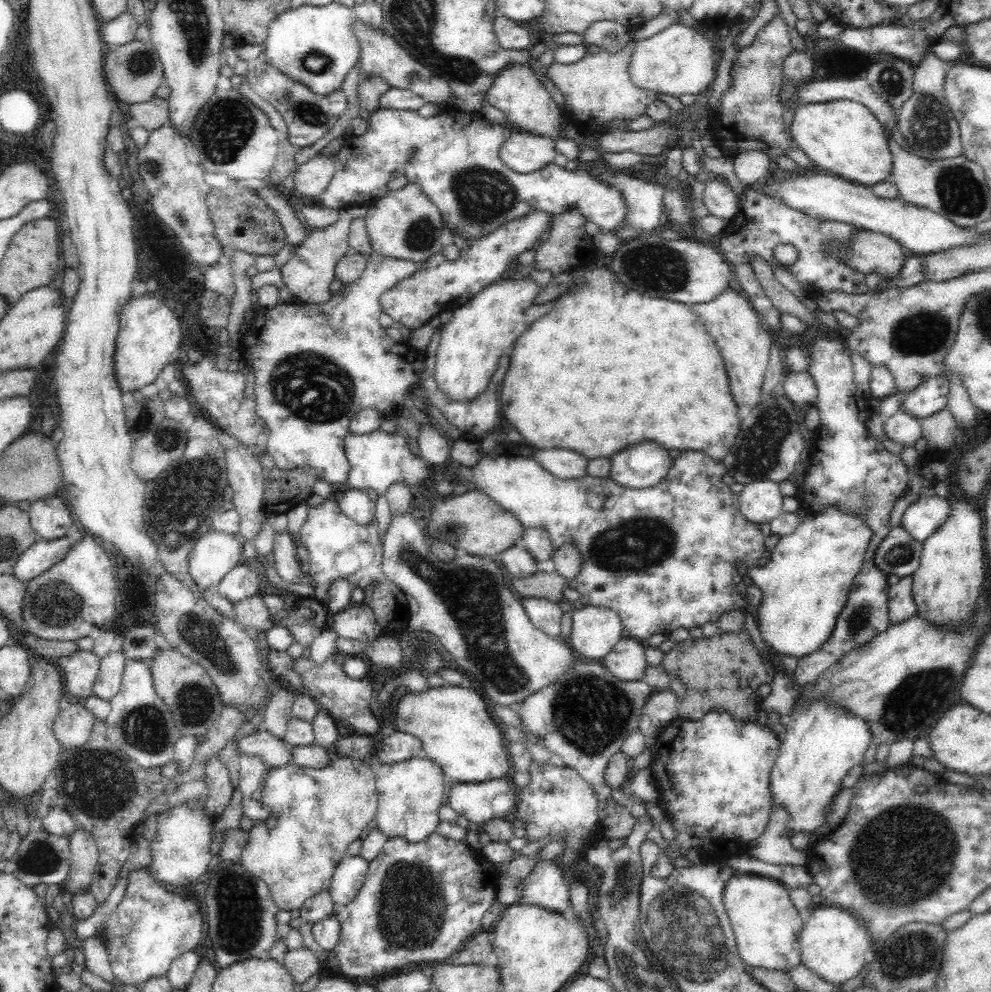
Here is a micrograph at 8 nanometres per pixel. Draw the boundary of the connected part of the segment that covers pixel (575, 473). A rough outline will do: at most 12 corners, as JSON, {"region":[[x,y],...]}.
{"region":[[534,450],[534,460],[556,478],[587,474],[588,458],[570,450]]}

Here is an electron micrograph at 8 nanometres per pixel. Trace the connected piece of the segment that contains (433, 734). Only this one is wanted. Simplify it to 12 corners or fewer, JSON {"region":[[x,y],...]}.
{"region":[[466,684],[412,692],[398,731],[453,783],[509,777],[503,731]]}

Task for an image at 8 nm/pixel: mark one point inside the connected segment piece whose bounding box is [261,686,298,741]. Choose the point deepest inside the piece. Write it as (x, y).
(279, 711)

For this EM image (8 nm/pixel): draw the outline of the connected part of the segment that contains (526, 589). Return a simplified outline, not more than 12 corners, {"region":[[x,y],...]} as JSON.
{"region":[[553,569],[529,578],[510,577],[520,597],[566,600],[570,584]]}

